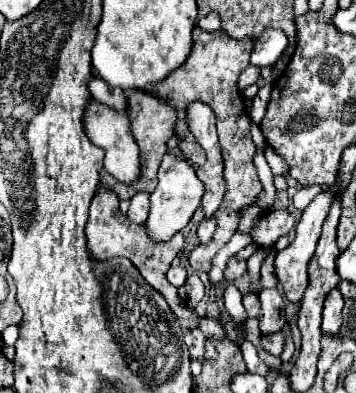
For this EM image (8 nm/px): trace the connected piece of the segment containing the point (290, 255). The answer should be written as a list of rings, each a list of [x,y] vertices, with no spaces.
[[[334,186],[322,194],[318,194],[308,206],[306,210],[302,212],[302,218],[296,226],[296,236],[294,240],[290,242],[290,246],[282,252],[276,254],[274,258],[274,266],[276,266],[276,278],[278,278],[278,286],[282,290],[282,294],[290,300],[290,302],[300,302],[302,300],[302,294],[306,290],[306,262],[312,258],[314,254],[314,246],[318,242],[318,234],[322,230],[322,222],[326,220],[326,210],[330,208],[330,198],[334,198]]]

